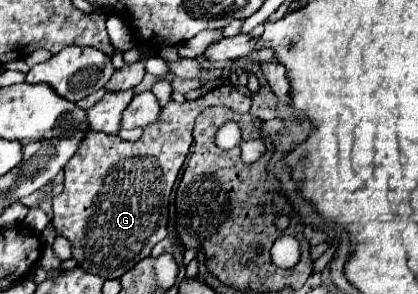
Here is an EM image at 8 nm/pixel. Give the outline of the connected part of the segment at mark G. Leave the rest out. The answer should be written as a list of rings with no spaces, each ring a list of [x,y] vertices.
[[[225,84],[185,104],[171,100],[163,108],[163,118],[147,126],[137,142],[123,142],[117,134],[87,132],[65,166],[65,190],[53,198],[53,224],[73,244],[73,258],[85,272],[121,278],[167,236],[169,194],[193,142],[197,112],[217,104],[249,112],[251,98]]]

